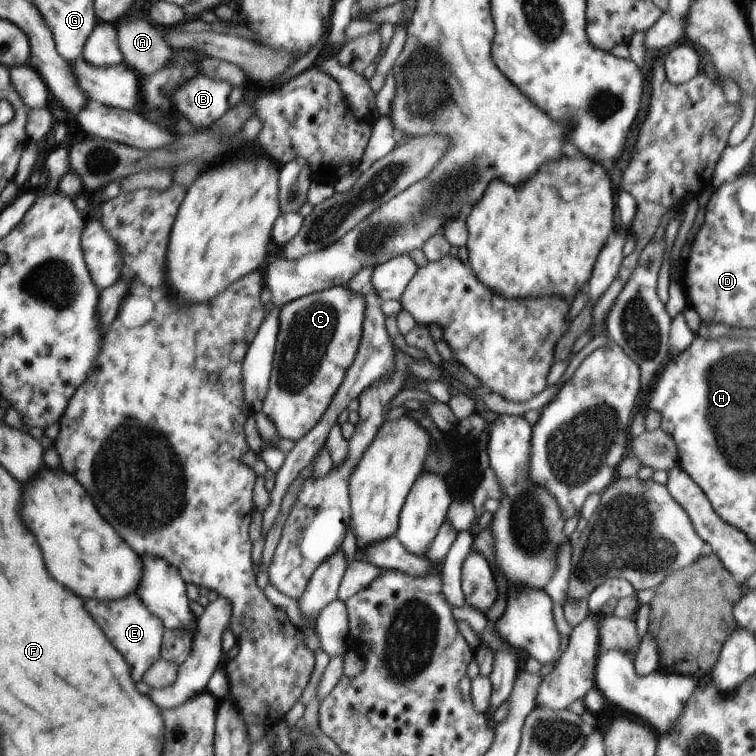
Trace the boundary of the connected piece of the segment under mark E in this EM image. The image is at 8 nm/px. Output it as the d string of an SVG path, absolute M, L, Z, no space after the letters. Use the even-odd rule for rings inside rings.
M137 593L127 596L125 602L111 602L111 604L99 602L95 606L91 600L89 608L95 614L95 618L105 626L111 642L125 654L125 658L129 658L129 662L133 662L133 674L137 674L137 680L141 682L145 672L162 658L164 634L167 629L164 622L145 606ZM119 604L123 604L123 608L119 608Z

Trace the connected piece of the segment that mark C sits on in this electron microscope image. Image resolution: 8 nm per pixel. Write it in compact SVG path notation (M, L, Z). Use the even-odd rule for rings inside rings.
M334 286L308 294L283 307L271 384L267 398L263 400L263 412L277 426L281 438L293 442L300 441L319 424L320 418L327 412L328 406L347 376L347 370L355 361L363 333L364 313L363 295L351 294L346 286Z

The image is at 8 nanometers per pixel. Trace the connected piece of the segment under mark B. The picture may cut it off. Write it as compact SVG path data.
M199 74L187 80L173 96L173 104L181 110L193 126L206 129L214 125L229 109L227 98L233 86L223 80L215 80Z

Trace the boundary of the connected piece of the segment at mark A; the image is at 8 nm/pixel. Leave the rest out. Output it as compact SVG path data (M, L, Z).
M138 18L133 21L128 20L125 24L116 25L124 62L136 72L141 72L143 78L163 70L175 58L175 49L166 44L163 32L149 19Z

